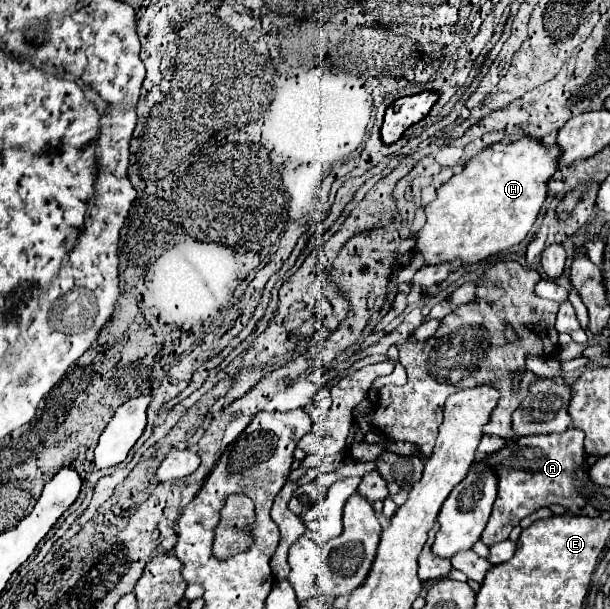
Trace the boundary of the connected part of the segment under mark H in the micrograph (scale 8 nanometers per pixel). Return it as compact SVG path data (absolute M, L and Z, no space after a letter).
M524 137L510 145L496 143L482 151L480 155L472 157L468 165L462 169L462 173L454 175L450 181L438 187L436 199L424 205L426 225L416 233L414 253L424 257L424 265L440 265L454 261L460 261L462 265L472 265L498 251L522 243L546 199L546 183L558 169L556 163L558 155L560 155L558 147L546 149L540 141Z

